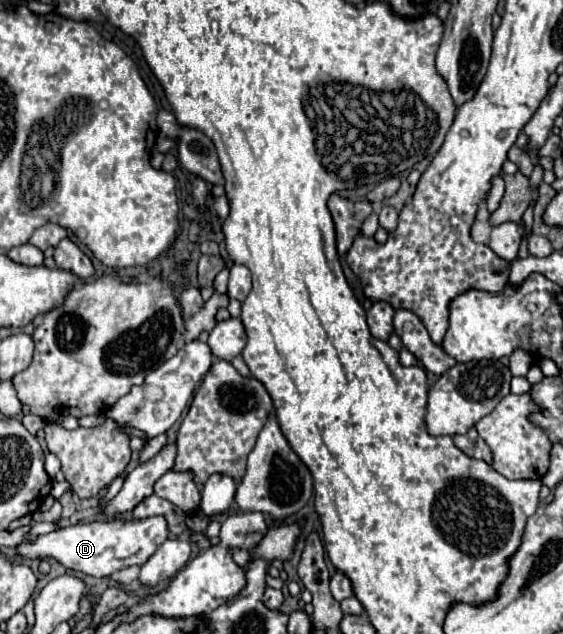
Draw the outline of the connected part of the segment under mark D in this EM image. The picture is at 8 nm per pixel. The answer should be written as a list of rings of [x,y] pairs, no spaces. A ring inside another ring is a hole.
[[[150,516],[144,520],[122,520],[122,518],[94,520],[86,524],[60,528],[46,536],[38,536],[34,542],[26,542],[24,546],[18,546],[18,552],[28,558],[52,556],[66,568],[102,578],[122,568],[128,568],[132,564],[142,566],[168,536],[170,530],[164,516]]]

